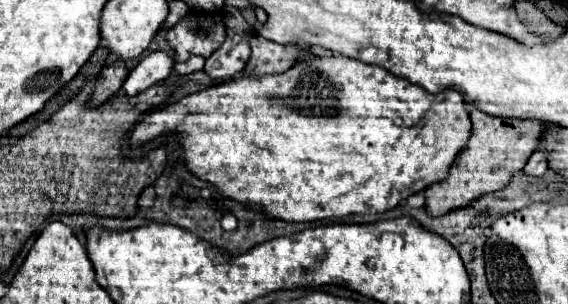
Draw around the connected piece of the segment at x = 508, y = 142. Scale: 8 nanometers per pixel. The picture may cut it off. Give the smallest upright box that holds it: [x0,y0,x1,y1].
[424,109,546,217]

